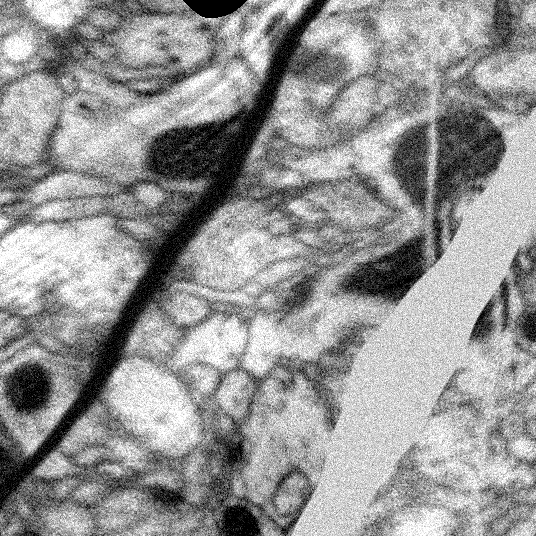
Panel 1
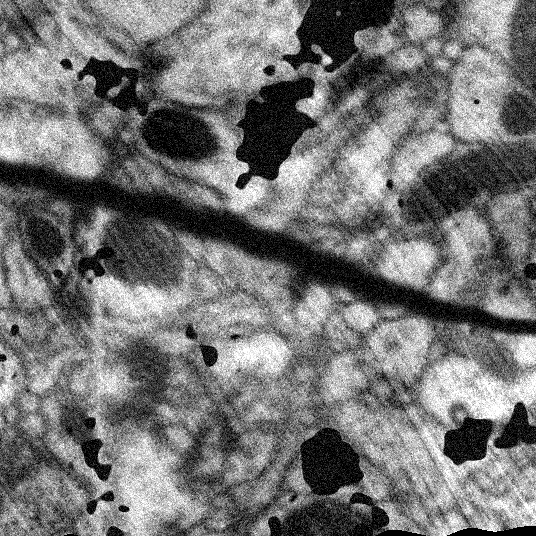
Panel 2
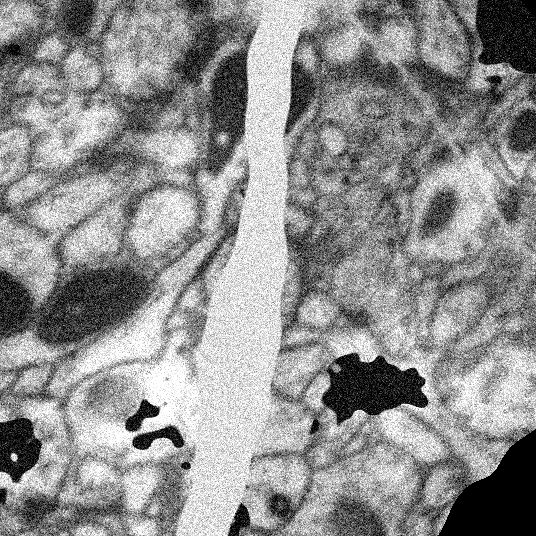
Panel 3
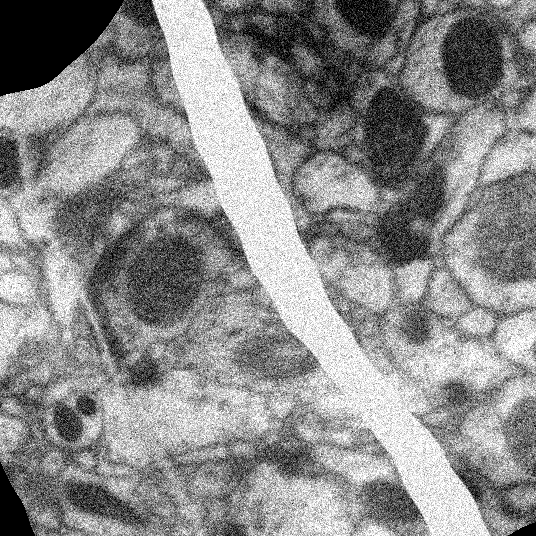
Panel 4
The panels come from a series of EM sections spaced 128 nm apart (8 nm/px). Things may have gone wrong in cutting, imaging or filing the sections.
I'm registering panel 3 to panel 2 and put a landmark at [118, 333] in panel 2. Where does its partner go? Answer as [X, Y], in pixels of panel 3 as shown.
[501, 249]

